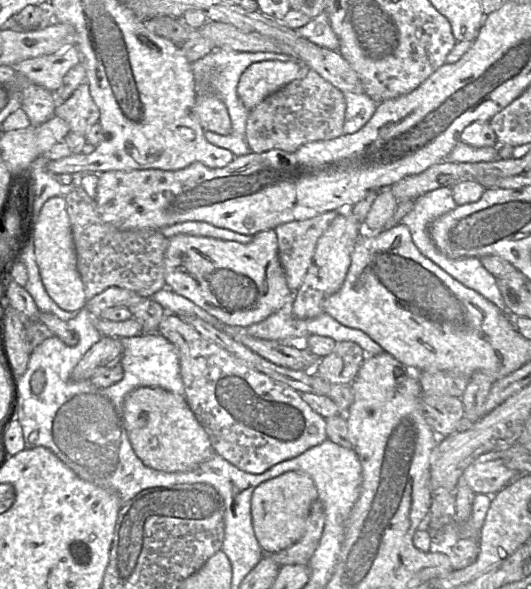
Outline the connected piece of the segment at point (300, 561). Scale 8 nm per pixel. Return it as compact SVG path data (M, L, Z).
M316 499L310 509L303 536L290 547L269 554L280 568L285 565L308 565L321 539L325 524L323 504Z

